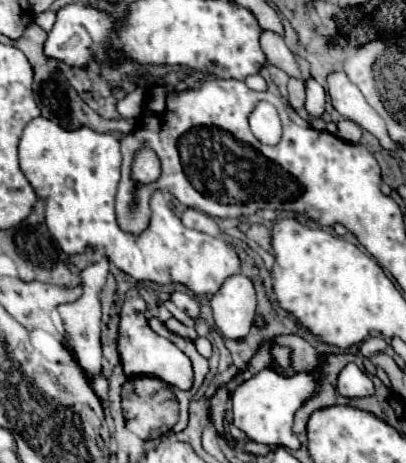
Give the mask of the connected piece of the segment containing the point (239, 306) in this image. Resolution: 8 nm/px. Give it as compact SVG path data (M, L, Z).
M244 274L230 276L210 300L218 332L228 340L244 340L256 316L256 290Z

